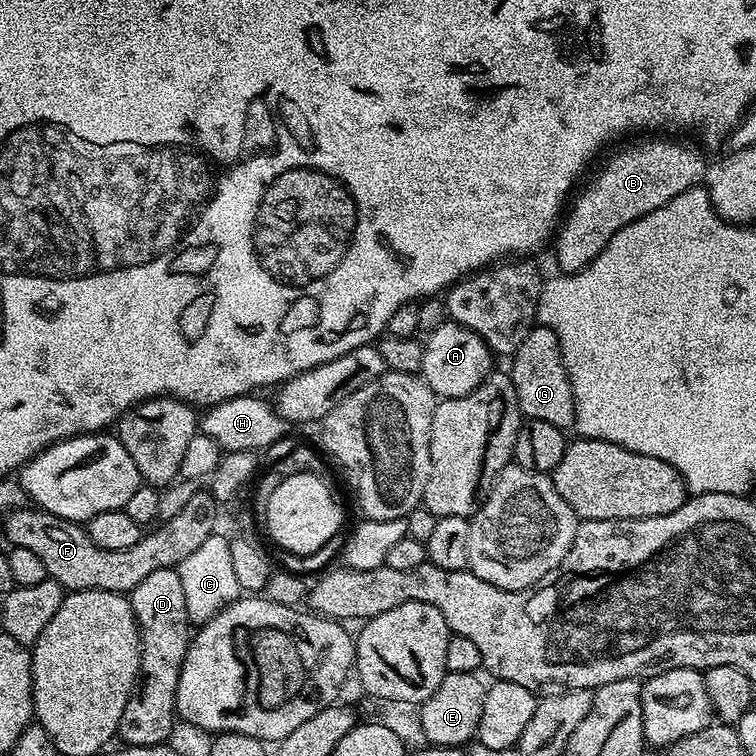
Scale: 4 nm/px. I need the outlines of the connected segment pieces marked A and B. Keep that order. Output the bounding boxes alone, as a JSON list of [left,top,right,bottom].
[[419,322,494,398],[554,134,706,273]]

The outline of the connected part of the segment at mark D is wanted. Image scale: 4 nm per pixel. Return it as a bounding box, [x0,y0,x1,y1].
[118,568,190,746]

